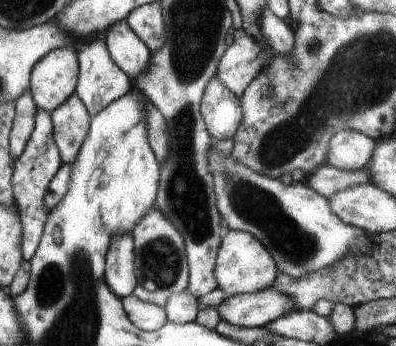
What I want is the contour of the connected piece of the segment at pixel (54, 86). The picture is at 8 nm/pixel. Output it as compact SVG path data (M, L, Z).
M59 48L41 58L29 82L29 92L37 104L37 110L55 112L69 96L75 94L79 80L79 56L71 48Z

